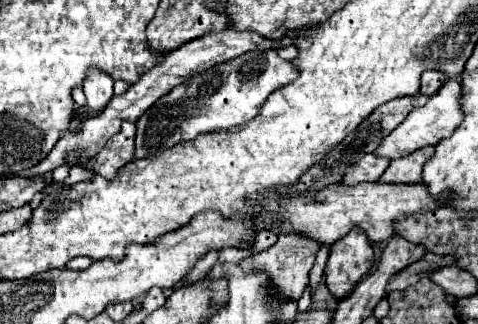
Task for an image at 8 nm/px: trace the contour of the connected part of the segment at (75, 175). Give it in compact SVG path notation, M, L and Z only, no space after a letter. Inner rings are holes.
M72 166L70 168L70 176L66 178L66 182L64 184L78 184L78 182L82 182L82 180L90 180L94 176L94 172L92 170L88 170L88 168L80 168L80 166Z

